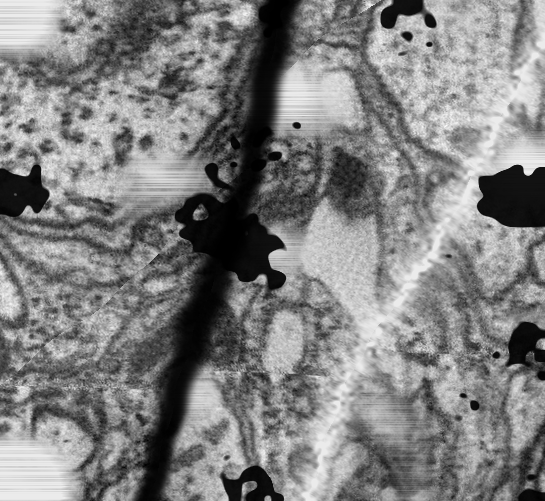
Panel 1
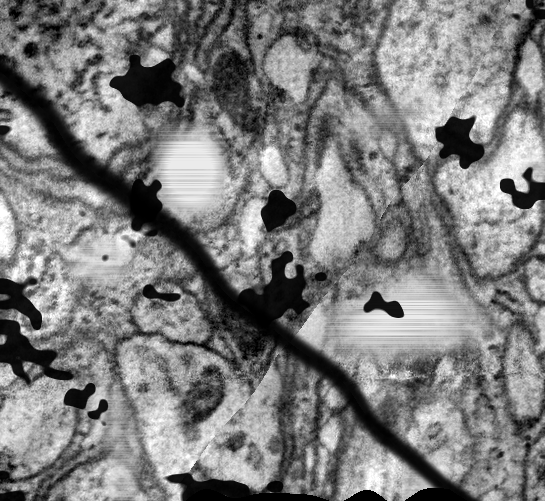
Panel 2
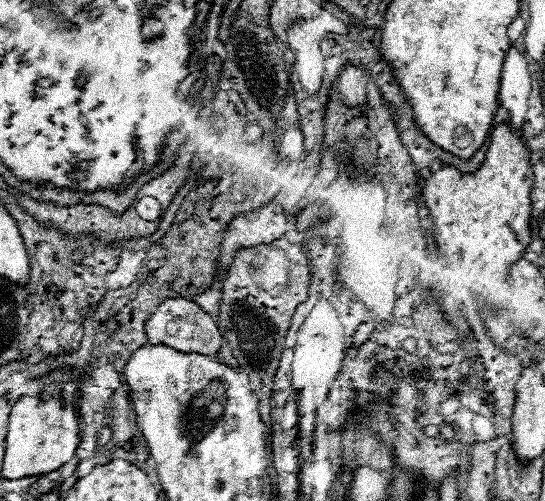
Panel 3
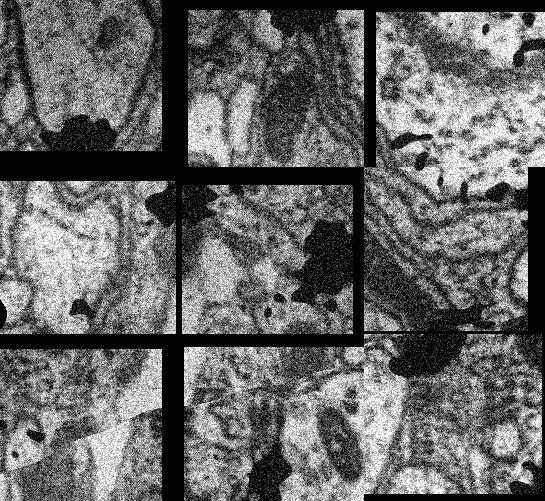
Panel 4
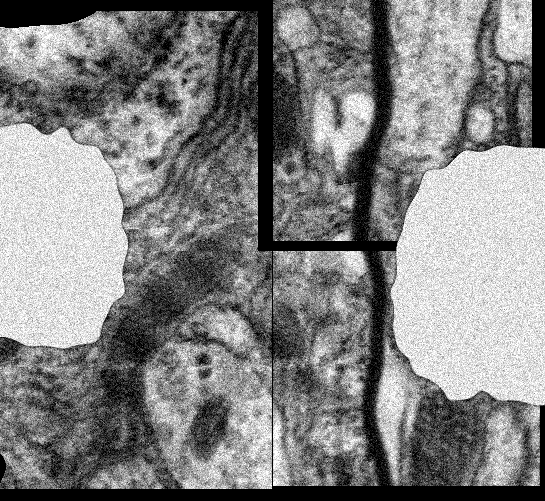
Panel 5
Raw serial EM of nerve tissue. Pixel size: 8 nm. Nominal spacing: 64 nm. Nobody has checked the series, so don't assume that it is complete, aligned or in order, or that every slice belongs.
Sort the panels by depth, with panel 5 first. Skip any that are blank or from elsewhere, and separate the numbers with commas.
5, 4, 1, 3, 2

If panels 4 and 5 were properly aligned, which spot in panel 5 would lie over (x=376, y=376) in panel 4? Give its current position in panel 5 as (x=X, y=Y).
(x=172, y=363)

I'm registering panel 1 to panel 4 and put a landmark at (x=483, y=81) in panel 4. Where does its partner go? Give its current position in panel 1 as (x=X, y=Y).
(x=88, y=104)

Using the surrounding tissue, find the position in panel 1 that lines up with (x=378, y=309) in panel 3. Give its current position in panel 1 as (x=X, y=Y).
(x=352, y=297)

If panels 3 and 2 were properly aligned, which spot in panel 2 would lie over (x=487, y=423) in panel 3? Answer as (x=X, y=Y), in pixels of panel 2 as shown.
(x=476, y=411)

